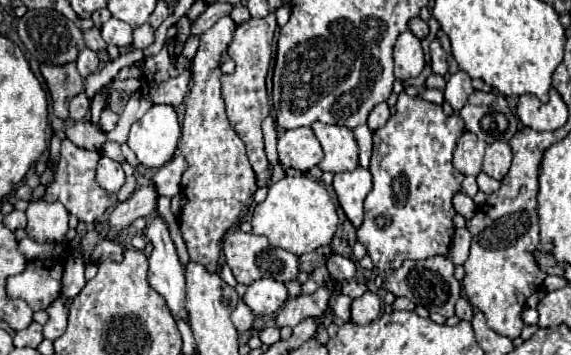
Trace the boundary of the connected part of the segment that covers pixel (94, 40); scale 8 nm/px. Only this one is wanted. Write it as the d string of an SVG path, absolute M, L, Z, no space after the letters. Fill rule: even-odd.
M92 27L90 31L84 31L84 41L86 41L86 45L88 45L90 49L94 49L96 53L98 53L98 51L106 51L106 43L104 43L104 39L102 39L102 35L100 35L100 29L96 29L96 27Z

